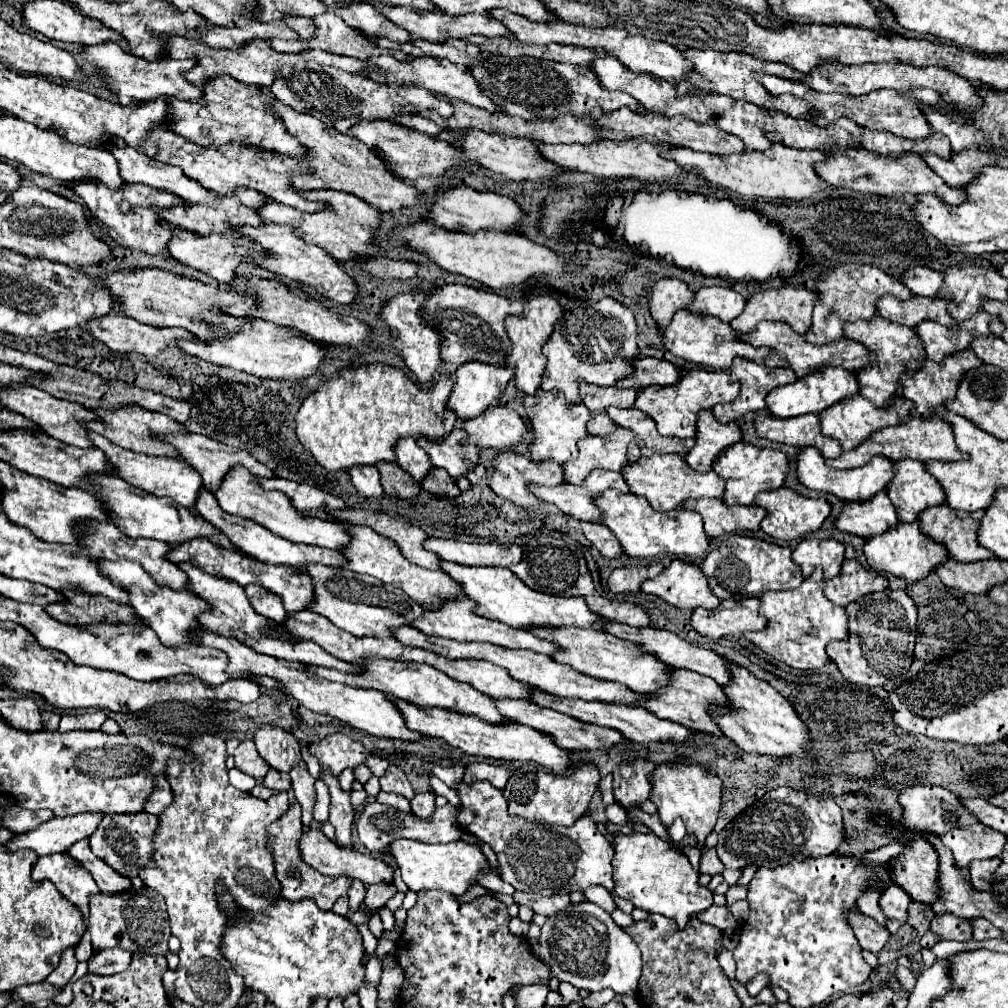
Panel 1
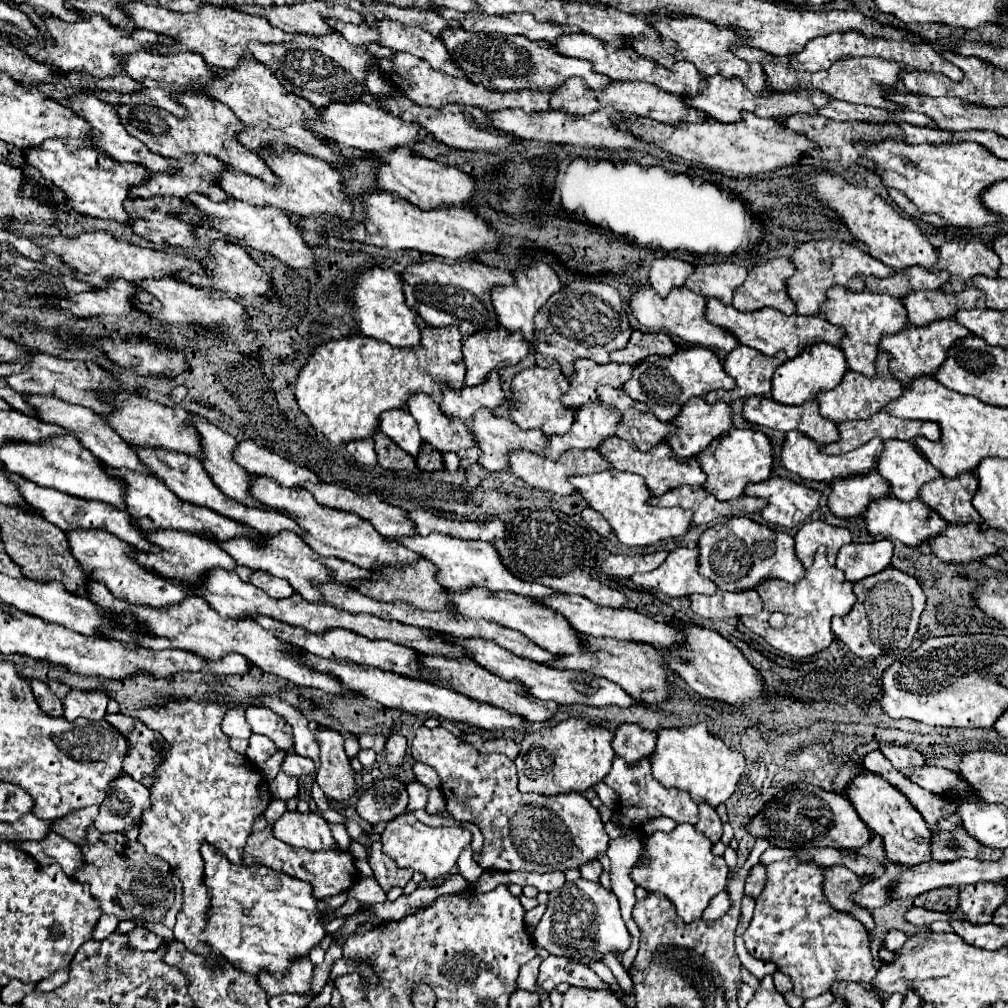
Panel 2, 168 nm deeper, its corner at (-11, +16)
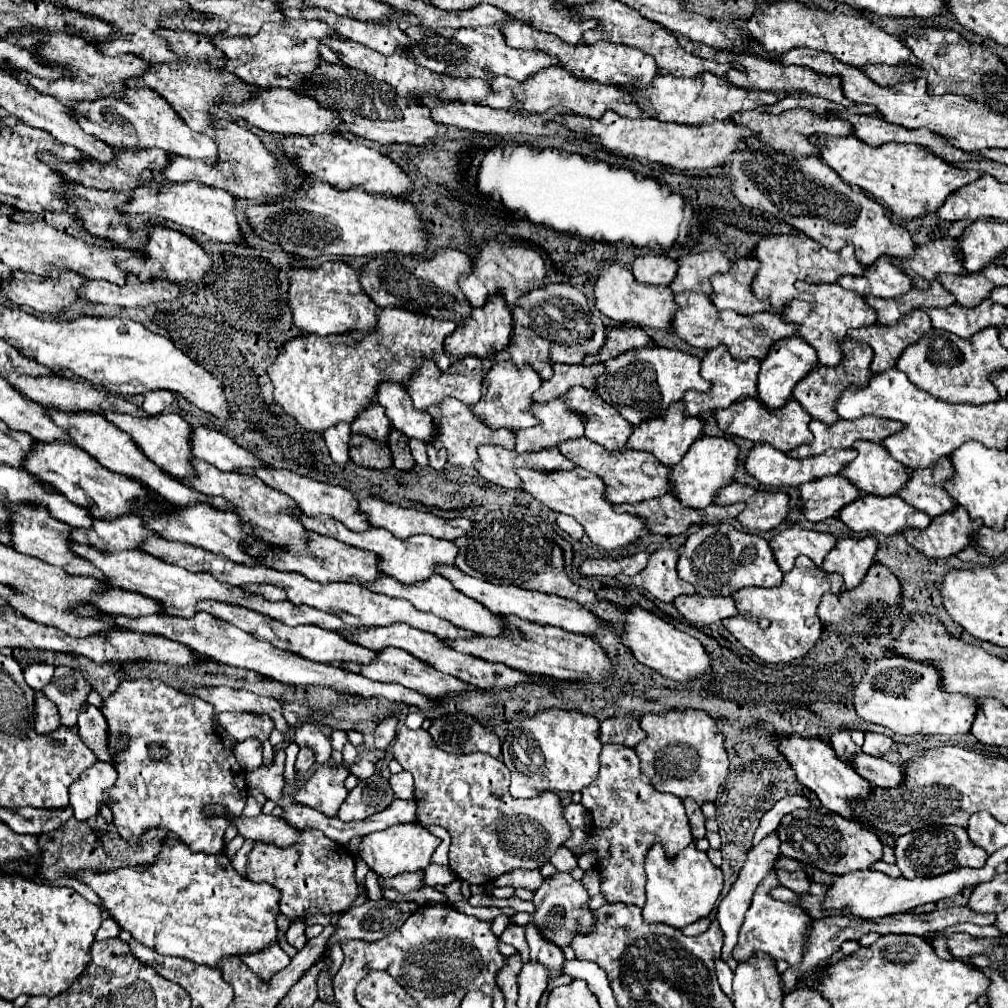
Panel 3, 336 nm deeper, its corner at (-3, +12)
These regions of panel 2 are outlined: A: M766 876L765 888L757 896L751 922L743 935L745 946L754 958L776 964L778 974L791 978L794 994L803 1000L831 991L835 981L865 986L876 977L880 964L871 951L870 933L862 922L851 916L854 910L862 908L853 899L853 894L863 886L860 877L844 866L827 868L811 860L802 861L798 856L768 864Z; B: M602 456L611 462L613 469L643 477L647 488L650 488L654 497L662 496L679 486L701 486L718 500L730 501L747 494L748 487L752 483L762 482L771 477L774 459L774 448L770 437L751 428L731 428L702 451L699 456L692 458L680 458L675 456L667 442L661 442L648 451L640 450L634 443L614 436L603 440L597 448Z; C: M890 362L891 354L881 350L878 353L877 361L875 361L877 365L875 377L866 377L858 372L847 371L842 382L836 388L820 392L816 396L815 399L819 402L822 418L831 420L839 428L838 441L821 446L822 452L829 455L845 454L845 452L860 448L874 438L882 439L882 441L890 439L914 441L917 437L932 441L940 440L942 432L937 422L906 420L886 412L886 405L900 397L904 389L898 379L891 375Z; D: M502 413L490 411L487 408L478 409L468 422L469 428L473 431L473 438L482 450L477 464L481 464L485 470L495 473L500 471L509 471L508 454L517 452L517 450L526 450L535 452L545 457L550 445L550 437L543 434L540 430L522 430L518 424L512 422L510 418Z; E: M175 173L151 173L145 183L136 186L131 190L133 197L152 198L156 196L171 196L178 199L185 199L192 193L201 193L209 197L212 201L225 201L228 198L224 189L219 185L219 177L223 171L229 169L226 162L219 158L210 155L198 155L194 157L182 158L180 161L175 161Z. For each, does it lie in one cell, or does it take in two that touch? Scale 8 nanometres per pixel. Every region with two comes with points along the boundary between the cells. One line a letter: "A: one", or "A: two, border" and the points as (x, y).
A: two, border (827, 868), (822, 884), (825, 896), (831, 905), (850, 914)
B: two, border (695, 457), (706, 475), (703, 486)
C: two, border (884, 409), (864, 419), (846, 420), (838, 425)
D: one
E: one

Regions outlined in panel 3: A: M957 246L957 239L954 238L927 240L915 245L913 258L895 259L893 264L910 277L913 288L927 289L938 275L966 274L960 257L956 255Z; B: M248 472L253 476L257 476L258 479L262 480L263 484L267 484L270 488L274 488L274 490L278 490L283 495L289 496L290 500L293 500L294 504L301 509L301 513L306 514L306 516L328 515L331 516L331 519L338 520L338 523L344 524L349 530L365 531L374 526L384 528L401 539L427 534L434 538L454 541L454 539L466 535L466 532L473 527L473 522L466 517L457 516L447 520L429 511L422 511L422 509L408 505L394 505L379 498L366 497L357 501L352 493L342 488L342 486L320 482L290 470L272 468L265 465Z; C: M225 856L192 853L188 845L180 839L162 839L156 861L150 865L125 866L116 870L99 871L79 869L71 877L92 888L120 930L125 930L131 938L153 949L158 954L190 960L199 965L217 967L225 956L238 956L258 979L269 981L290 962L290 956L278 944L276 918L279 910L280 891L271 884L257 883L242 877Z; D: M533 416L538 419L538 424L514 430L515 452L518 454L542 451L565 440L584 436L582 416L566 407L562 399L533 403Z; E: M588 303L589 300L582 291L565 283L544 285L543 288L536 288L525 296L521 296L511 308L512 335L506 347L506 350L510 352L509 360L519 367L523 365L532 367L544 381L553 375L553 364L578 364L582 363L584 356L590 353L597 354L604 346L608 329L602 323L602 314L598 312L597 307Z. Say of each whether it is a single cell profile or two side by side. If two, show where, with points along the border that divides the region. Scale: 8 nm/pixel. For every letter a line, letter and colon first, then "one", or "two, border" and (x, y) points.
A: one
B: two, border (358, 501), (358, 508), (371, 525)
C: two, border (277, 943), (272, 942), (263, 950), (251, 951), (238, 956)
D: one
E: one

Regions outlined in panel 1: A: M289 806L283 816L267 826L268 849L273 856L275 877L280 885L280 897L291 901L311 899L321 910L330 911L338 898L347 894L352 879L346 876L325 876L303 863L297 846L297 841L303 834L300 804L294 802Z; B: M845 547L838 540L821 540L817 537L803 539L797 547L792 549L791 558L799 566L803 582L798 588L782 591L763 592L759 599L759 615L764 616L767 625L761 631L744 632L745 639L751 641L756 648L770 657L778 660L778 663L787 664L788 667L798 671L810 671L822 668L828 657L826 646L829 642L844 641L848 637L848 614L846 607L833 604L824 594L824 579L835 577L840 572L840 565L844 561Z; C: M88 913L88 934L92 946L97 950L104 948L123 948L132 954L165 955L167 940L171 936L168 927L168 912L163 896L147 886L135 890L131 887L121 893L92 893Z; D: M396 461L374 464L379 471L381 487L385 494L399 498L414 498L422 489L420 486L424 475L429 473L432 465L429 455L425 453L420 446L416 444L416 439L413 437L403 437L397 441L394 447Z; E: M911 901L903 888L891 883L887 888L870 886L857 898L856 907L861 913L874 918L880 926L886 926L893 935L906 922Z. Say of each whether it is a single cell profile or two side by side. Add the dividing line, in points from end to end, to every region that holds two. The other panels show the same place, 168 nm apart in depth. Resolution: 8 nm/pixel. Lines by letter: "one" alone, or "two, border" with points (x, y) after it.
A: one
B: two, border (824, 578), (818, 566), (803, 579)
C: one
D: two, border (395, 462), (408, 473), (420, 482)
E: two, border (884, 888), (878, 897), (877, 903), (885, 917), (886, 925)

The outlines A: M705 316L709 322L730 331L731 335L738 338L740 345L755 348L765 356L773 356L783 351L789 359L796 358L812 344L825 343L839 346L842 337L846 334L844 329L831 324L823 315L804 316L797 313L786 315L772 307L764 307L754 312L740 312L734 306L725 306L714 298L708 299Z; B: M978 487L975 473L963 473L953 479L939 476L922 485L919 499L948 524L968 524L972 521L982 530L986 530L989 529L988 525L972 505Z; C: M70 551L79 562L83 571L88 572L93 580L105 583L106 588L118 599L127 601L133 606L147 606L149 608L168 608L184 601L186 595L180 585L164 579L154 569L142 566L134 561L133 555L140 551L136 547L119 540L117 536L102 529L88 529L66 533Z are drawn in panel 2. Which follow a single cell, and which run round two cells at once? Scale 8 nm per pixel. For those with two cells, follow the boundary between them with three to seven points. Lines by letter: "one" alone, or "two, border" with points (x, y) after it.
A: one
B: one
C: one

